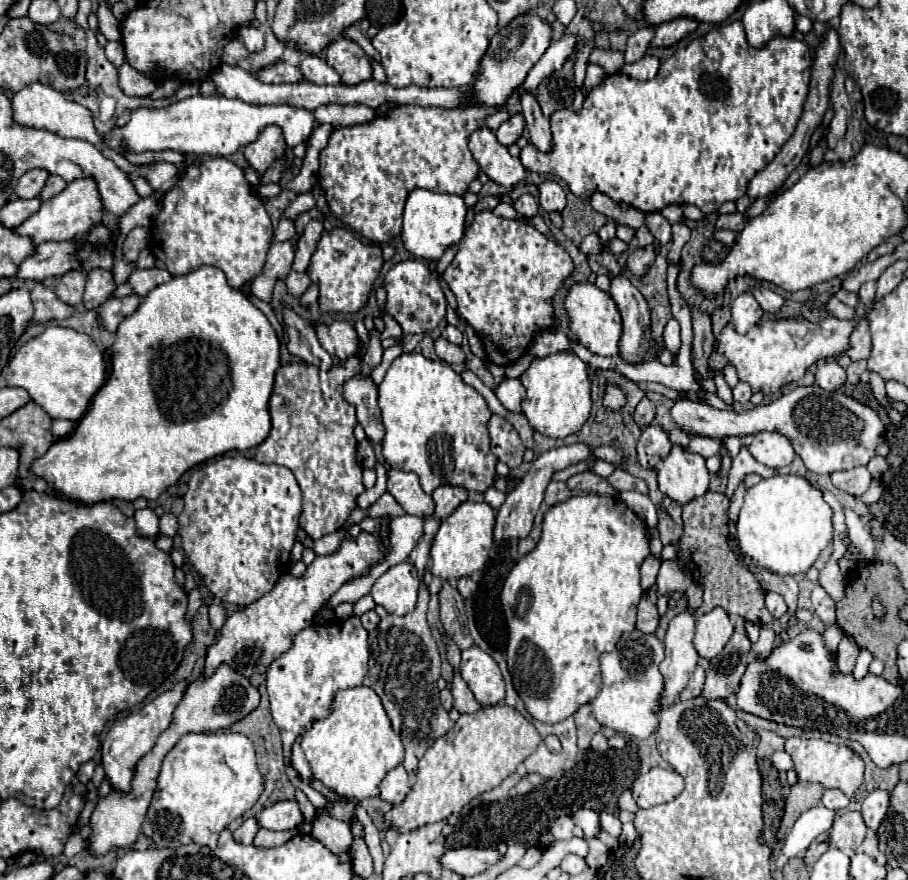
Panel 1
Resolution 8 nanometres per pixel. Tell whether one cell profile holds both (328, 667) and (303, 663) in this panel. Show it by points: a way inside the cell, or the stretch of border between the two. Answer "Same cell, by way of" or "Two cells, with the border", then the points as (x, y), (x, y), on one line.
Same cell, by way of (309, 650)

